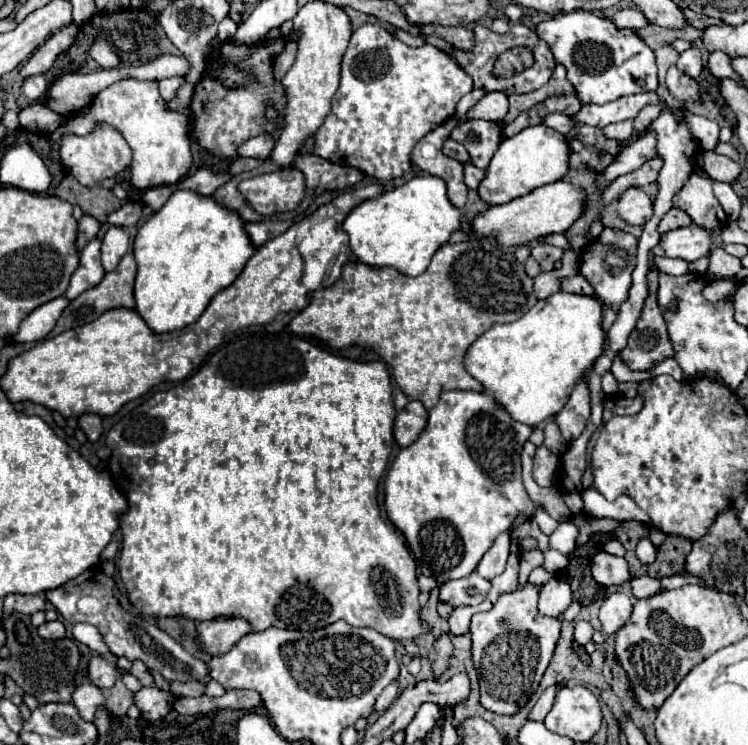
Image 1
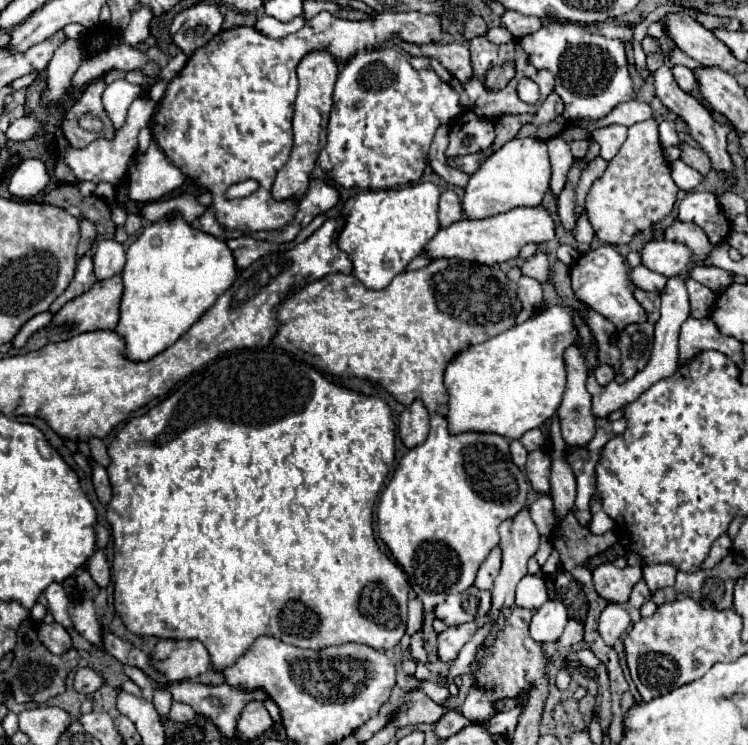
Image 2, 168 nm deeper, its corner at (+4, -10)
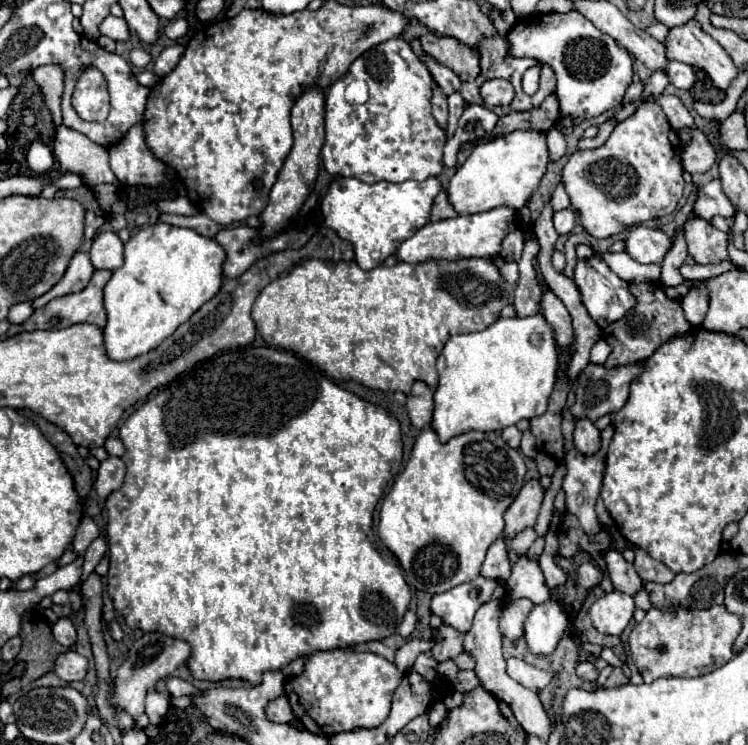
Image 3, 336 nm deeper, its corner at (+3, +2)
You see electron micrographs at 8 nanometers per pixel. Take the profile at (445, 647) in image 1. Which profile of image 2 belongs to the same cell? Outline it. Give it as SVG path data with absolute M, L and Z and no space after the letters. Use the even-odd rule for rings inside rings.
M427 612L425 620L423 620L423 644L425 644L425 650L427 650L429 662L437 662L437 634L431 628L433 618L435 618L433 612Z

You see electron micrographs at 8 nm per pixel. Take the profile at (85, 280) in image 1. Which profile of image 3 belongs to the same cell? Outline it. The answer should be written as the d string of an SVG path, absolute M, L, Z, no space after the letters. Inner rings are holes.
M76 252L74 258L70 260L68 264L68 270L64 274L64 278L52 288L48 290L44 296L36 298L32 304L34 308L42 308L44 304L48 304L50 300L58 298L58 296L64 296L64 294L72 294L72 292L80 292L86 288L86 284L90 282L94 274L94 266L90 262L90 256L86 252Z

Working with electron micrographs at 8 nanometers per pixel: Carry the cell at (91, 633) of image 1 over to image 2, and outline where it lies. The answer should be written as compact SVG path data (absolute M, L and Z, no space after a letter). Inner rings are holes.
M49 584L45 590L49 611L52 613L54 620L61 622L67 630L73 629L71 619L68 614L70 598L67 598L65 590L61 584Z

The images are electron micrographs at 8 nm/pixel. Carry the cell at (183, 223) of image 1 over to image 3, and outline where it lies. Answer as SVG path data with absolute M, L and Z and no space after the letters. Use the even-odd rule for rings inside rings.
M164 222L142 226L124 248L124 266L112 272L112 278L104 290L104 306L108 312L104 346L112 360L132 360L158 348L168 336L172 336L180 324L184 324L202 304L220 292L222 266L226 260L224 248L214 238L200 236L192 228L178 228Z

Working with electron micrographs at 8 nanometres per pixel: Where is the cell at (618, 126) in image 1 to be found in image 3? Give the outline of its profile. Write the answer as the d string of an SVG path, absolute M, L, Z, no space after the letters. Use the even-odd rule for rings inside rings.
M560 183L556 187L555 191L553 192L553 197L551 197L551 200L554 213L569 208L571 206L570 199L565 192L564 185L562 183Z

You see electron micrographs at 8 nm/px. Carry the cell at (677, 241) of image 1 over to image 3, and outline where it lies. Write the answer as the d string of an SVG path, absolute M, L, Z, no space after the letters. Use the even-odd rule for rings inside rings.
M636 226L626 238L626 252L642 264L660 264L672 248L672 238L658 228Z

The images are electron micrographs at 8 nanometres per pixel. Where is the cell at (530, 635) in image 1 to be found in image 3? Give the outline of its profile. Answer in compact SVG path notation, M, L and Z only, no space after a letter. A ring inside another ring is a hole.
M510 600L504 606L504 614L500 620L500 632L512 642L518 644L524 636L524 620L532 610L532 602L530 600Z

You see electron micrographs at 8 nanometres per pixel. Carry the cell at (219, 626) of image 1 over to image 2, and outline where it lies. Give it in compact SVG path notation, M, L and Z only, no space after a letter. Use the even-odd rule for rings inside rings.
M159 640L149 652L149 660L169 682L197 678L211 670L209 652L199 640Z

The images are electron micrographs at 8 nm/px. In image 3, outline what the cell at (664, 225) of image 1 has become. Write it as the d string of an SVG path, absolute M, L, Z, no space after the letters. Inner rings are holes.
M690 216L682 224L682 232L688 244L688 254L696 260L696 264L718 264L728 258L728 234L716 230L708 220Z

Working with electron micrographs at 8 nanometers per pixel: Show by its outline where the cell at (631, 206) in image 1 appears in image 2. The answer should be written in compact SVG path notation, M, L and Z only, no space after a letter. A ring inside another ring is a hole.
M651 118L629 128L623 148L609 160L603 176L597 178L587 192L585 212L597 240L619 246L627 244L637 232L667 218L673 209L677 192L679 188L671 178L669 162L663 156L657 122Z

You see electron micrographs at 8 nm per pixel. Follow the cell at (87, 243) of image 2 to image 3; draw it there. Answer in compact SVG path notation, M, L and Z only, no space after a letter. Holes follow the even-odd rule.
M86 212L86 234L84 234L84 238L86 240L92 240L94 238L94 234L98 232L98 228L104 224L104 218L102 216L98 216L98 214L94 214L94 212Z

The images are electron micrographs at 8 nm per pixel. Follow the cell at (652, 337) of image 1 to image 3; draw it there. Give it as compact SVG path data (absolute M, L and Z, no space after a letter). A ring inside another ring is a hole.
M644 282L644 284L630 284L630 288L632 288L632 294L638 298L636 308L632 308L632 312L628 312L628 316L624 316L624 320L618 320L616 324L610 324L602 330L602 338L612 346L612 354L604 362L606 368L644 362L654 354L654 350L660 344L670 342L676 336L684 336L692 330L684 318L684 310L682 310L680 302L670 300L664 294L660 284Z

